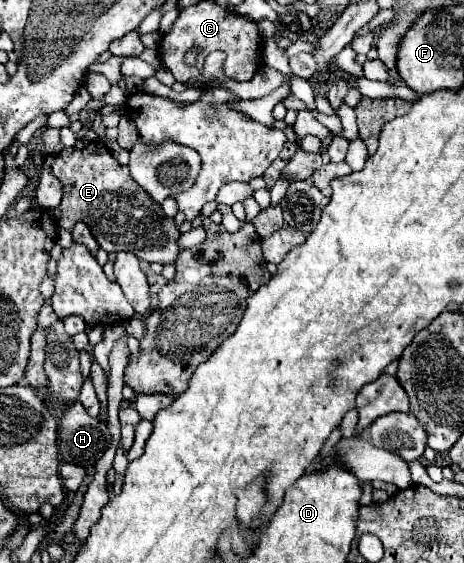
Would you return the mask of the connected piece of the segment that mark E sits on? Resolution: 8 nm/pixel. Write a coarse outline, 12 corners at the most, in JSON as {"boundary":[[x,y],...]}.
{"boundary":[[101,142],[51,164],[59,226],[105,252],[177,258],[179,226]]}

